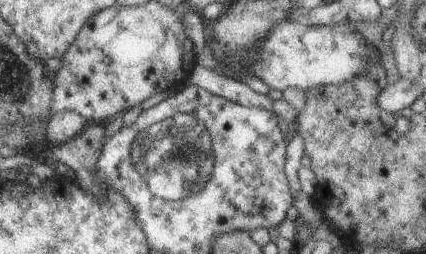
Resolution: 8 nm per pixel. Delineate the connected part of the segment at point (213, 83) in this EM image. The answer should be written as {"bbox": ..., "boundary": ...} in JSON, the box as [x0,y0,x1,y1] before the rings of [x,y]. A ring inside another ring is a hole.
{"bbox":[188,64,272,111],"boundary":[[[196,64],[188,80],[195,87],[238,103],[242,107],[256,107],[265,111],[272,109],[272,100],[267,95],[255,93],[248,85],[209,68],[202,68]]]}

